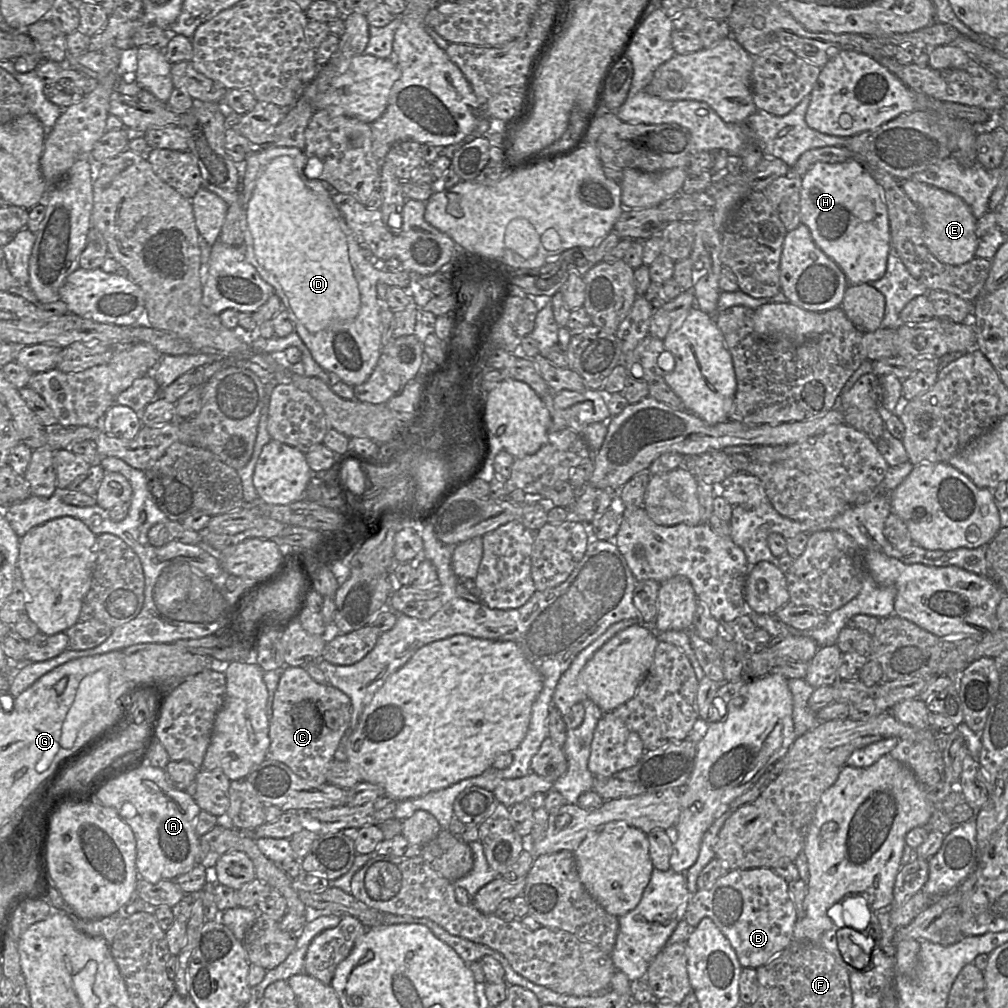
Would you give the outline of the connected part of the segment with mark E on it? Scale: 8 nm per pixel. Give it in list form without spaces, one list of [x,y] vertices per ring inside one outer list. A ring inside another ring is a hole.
[[[911,179],[900,181],[901,188],[919,208],[923,218],[923,239],[929,252],[940,262],[961,265],[975,257],[980,238],[975,234],[976,221],[971,208],[959,196]]]

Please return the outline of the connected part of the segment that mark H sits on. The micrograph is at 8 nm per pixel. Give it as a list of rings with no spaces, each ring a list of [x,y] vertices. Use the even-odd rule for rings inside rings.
[[[850,160],[841,163],[816,162],[813,164],[802,176],[800,219],[801,223],[809,228],[815,244],[843,271],[849,285],[870,283],[884,276],[887,258],[891,250],[888,210],[882,196],[881,187],[862,163]],[[861,200],[869,200],[874,204],[876,217],[872,221],[862,221],[855,215],[855,205]]]

